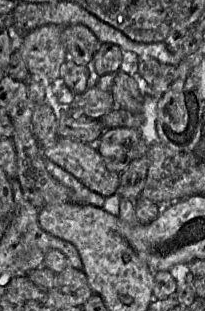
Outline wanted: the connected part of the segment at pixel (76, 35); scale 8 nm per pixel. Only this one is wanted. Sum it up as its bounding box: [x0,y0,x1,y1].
[61,25,100,66]

